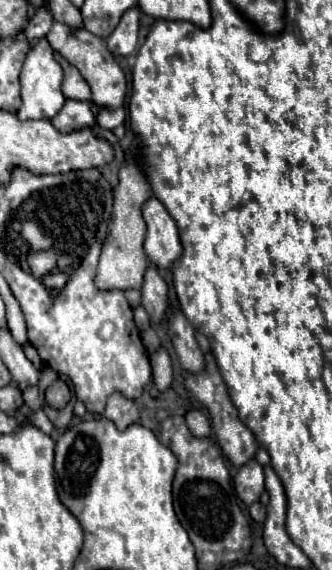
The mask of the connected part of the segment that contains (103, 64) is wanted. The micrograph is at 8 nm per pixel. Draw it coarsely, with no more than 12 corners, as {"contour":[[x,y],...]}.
{"contour":[[54,21],[46,39],[82,73],[98,107],[124,103],[104,39]]}

